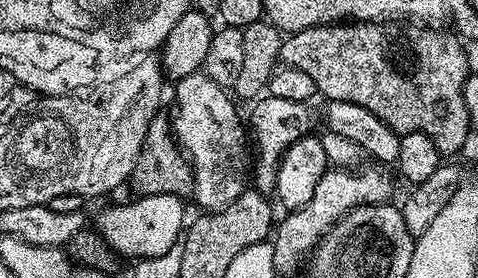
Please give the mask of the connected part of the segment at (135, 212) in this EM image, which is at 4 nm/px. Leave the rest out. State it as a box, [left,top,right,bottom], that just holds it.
[96,194,187,260]

